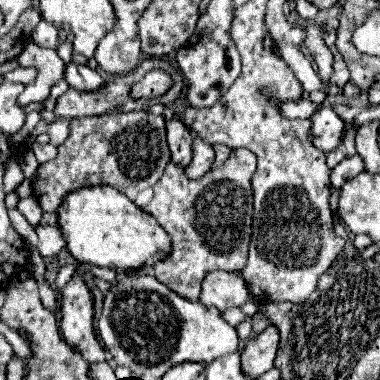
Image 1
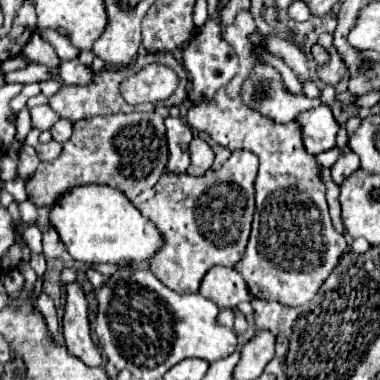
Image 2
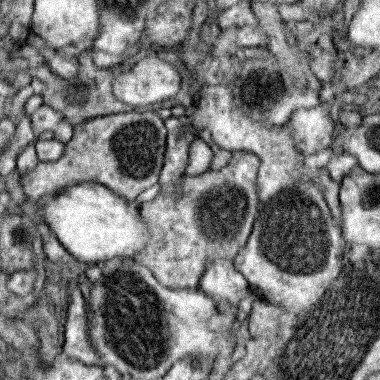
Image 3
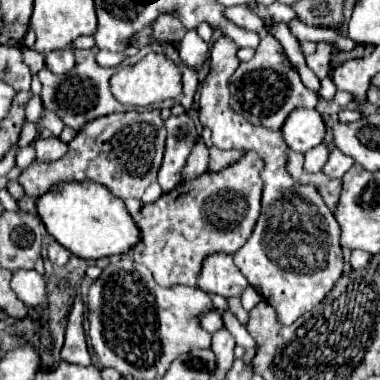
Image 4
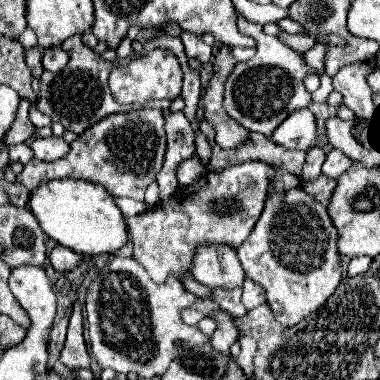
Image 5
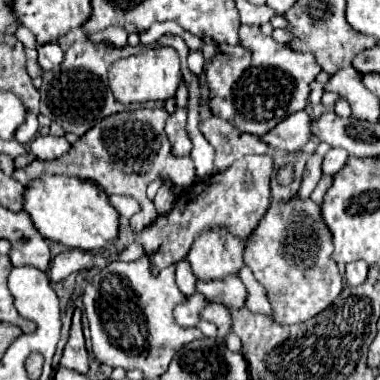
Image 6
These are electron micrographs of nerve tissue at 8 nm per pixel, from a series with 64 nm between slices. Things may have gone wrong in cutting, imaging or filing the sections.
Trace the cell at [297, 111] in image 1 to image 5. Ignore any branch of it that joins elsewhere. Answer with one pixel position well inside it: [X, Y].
[262, 93]

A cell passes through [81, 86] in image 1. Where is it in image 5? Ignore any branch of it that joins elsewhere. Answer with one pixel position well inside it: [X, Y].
[55, 61]

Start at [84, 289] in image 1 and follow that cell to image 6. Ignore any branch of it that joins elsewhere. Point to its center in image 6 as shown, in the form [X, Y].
[75, 357]

